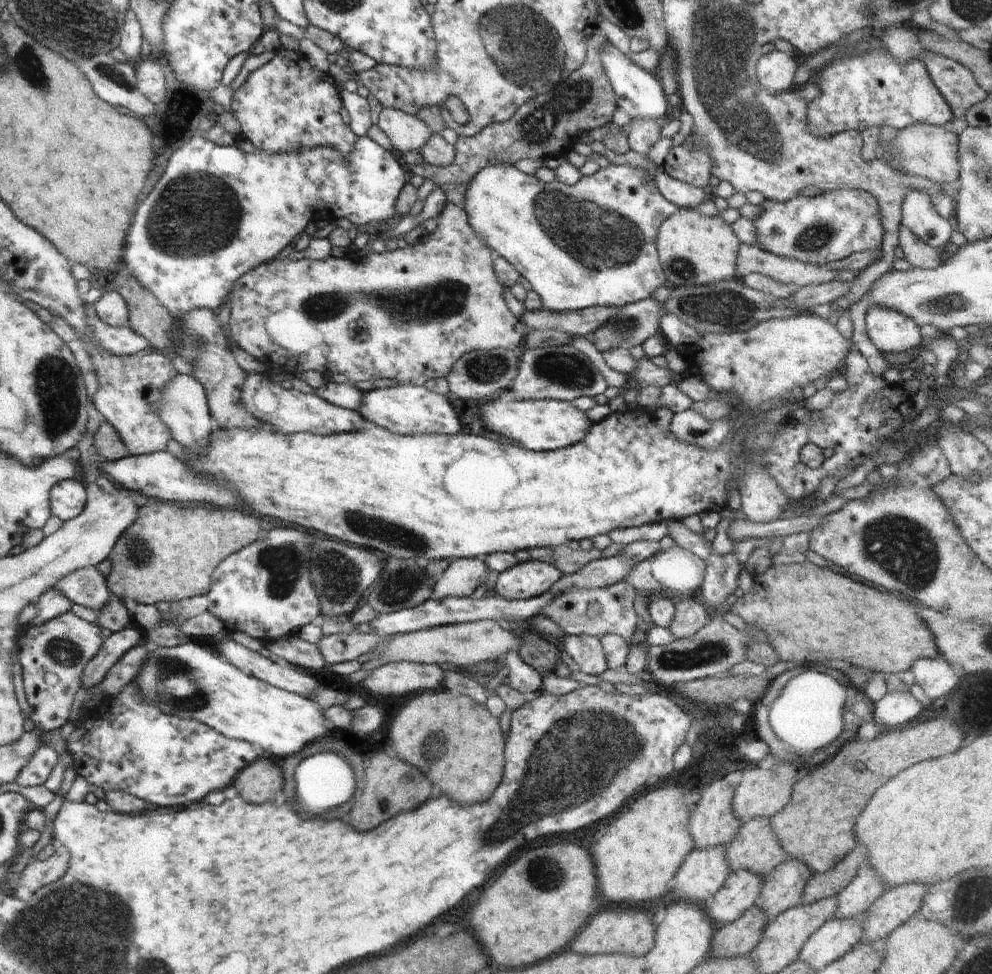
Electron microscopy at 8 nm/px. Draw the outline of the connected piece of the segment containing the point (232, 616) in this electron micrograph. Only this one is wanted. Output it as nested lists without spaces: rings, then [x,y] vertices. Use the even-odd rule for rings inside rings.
[[[272,528],[256,543],[228,556],[211,574],[208,613],[223,623],[227,632],[242,631],[263,642],[294,636],[309,623],[319,621],[319,600],[309,578],[311,546],[316,539],[302,530]]]

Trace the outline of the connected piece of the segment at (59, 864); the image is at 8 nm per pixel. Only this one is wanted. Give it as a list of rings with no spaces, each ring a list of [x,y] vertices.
[[[56,847],[52,856],[45,860],[30,860],[24,871],[13,878],[14,889],[27,888],[36,893],[40,888],[61,878],[69,866],[69,853],[62,847]]]

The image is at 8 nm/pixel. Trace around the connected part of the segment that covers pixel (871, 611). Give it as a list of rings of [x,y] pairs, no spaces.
[[[810,561],[803,564],[781,564],[777,563],[776,566],[770,566],[762,574],[754,575],[756,577],[756,582],[754,581],[753,588],[746,592],[746,594],[738,593],[730,602],[729,606],[726,608],[732,613],[739,615],[744,623],[751,625],[762,632],[766,636],[766,640],[772,645],[772,648],[782,661],[790,661],[792,665],[800,664],[805,665],[810,662],[810,658],[814,658],[816,654],[820,654],[820,658],[838,658],[838,660],[858,660],[854,664],[860,664],[862,668],[870,668],[870,670],[880,670],[880,672],[888,672],[885,675],[895,676],[896,672],[902,672],[902,670],[908,670],[918,658],[930,658],[934,659],[934,656],[938,656],[938,648],[936,648],[936,642],[934,642],[934,636],[932,632],[928,630],[928,626],[924,624],[924,620],[920,618],[920,614],[916,612],[916,606],[904,598],[898,598],[890,592],[882,592],[880,588],[874,588],[874,586],[868,586],[868,584],[858,584],[856,580],[844,576],[844,574],[836,574],[828,568],[820,568]]]

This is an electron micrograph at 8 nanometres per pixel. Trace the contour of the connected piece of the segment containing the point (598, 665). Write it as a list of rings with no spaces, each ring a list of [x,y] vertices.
[[[566,636],[562,646],[574,661],[576,668],[587,675],[599,676],[607,670],[607,659],[601,643],[592,636]]]

